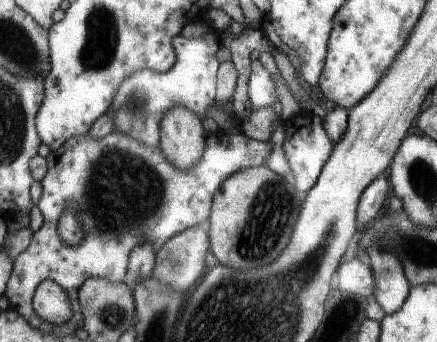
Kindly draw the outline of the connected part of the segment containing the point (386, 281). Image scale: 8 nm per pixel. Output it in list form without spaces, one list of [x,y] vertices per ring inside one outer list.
[[[370,249],[370,270],[374,279],[371,299],[377,301],[387,315],[398,312],[408,300],[411,285],[399,261],[388,251]]]

